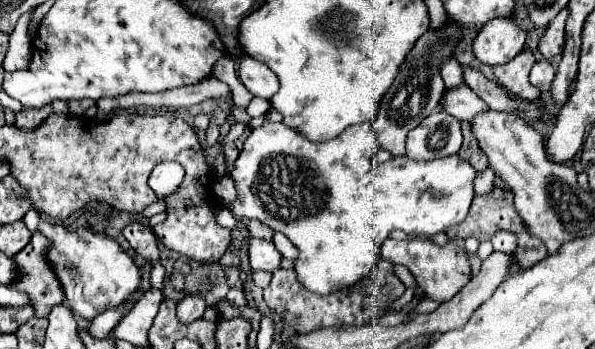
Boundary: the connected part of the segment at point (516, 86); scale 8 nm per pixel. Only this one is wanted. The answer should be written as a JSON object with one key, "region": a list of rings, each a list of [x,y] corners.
{"region":[[[523,50],[511,62],[493,66],[493,74],[497,82],[503,84],[515,96],[525,98],[525,100],[537,100],[541,92],[527,78],[533,64],[535,64],[535,56],[531,54],[531,50]]]}

